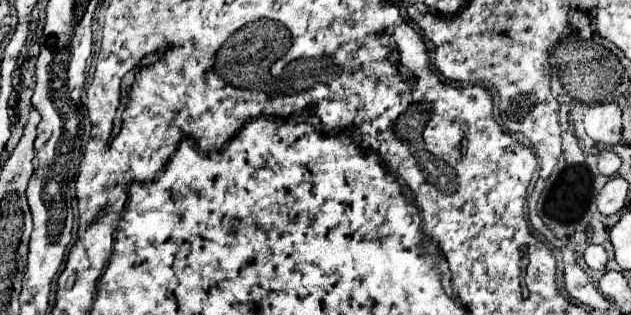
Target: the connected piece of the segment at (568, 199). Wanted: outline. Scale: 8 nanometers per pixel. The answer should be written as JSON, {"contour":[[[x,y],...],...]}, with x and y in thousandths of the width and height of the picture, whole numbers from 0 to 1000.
{"contour":[[[886,349],[892,483],[889,483],[873,559],[867,565],[864,597],[851,641],[851,673],[854,673],[857,698],[892,775],[930,768],[937,717],[943,717],[952,698],[946,654],[943,654],[943,629],[946,629],[949,603],[956,597],[956,584],[965,571],[965,565],[946,552],[949,476],[943,463],[943,451],[933,444],[933,432],[924,419],[921,362],[924,356],[911,356],[911,349],[905,349],[905,356]]]}

